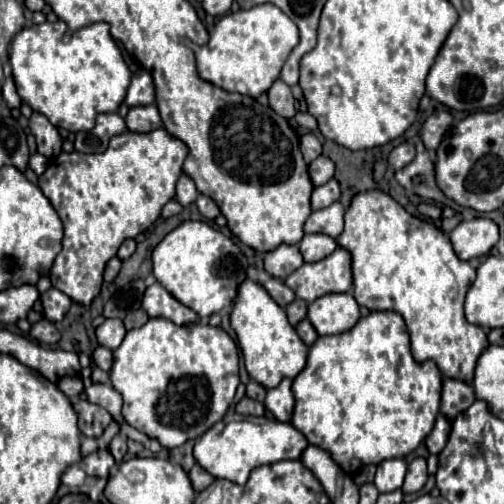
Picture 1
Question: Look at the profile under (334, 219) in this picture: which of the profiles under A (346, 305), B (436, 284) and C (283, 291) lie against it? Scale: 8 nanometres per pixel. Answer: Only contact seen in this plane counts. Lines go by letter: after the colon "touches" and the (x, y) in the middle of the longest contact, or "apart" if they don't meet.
A: apart
B: touches (343, 223)
C: apart

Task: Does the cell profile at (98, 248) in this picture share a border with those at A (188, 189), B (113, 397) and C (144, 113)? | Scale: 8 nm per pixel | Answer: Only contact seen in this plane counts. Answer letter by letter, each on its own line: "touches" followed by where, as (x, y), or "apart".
A: touches (175, 186)
B: apart
C: touches (144, 132)

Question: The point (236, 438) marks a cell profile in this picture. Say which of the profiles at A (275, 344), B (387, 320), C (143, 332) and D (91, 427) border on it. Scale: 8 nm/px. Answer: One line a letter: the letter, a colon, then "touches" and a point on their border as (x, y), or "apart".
A: apart
B: touches (300, 432)
C: touches (212, 425)
D: apart

